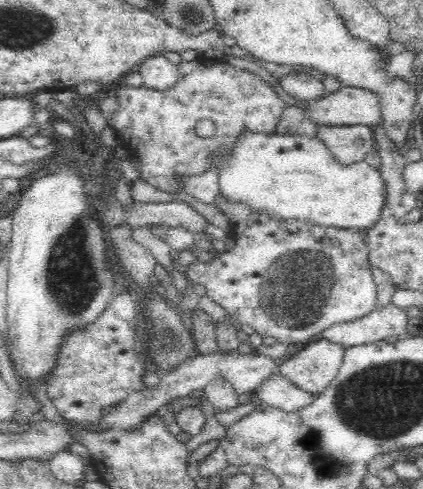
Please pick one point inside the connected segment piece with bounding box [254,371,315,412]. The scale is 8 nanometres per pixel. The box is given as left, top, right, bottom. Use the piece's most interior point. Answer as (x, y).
(277, 391)

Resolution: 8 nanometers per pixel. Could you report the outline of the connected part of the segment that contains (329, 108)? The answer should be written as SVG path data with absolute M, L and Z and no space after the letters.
M348 86L340 87L338 91L314 101L304 109L306 109L306 112L304 112L306 117L312 119L312 123L316 123L316 125L352 126L363 124L374 127L380 122L381 118L380 97L374 91Z

